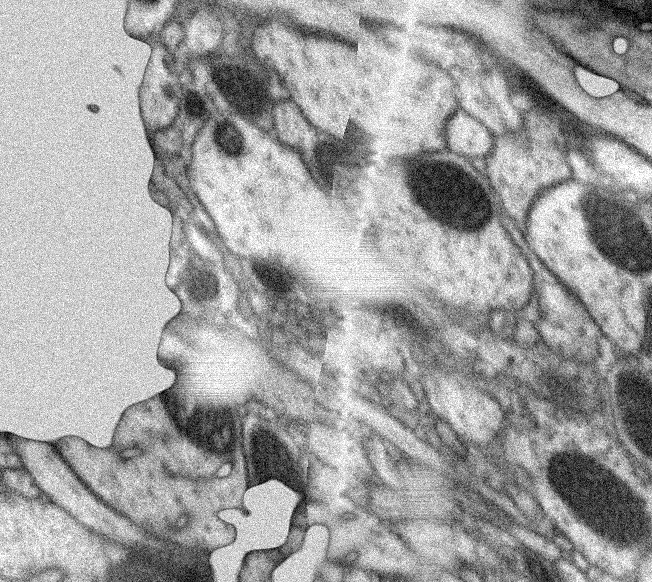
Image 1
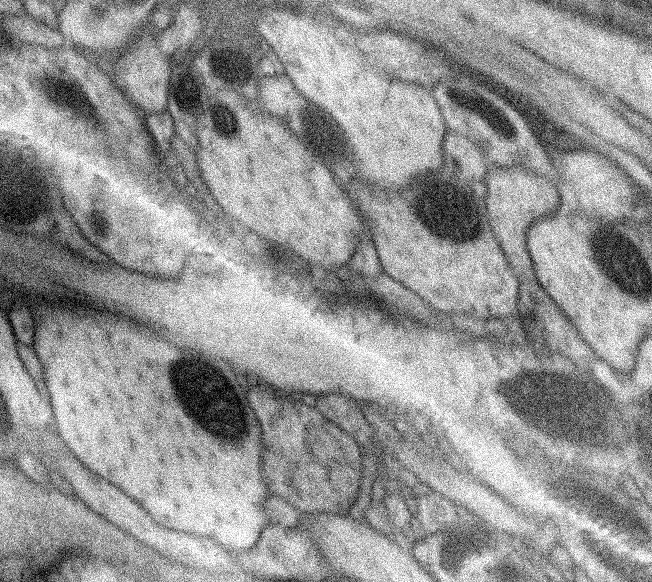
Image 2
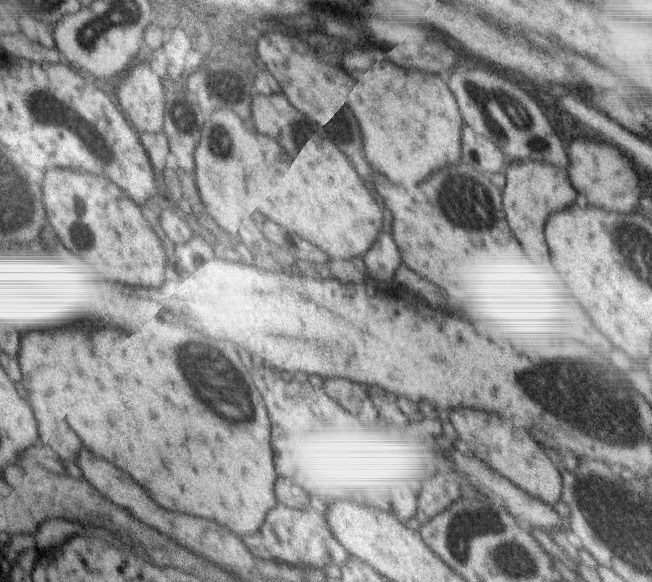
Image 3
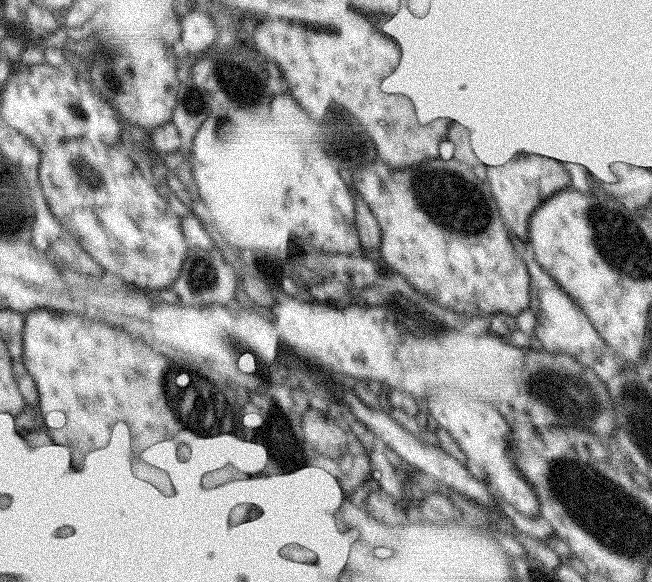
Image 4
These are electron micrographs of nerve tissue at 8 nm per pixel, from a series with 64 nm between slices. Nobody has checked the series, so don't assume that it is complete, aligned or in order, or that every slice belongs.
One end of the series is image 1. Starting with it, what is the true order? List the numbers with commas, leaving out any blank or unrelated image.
1, 4, 2, 3

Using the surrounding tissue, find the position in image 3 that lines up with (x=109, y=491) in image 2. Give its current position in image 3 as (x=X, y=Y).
(x=114, y=473)

